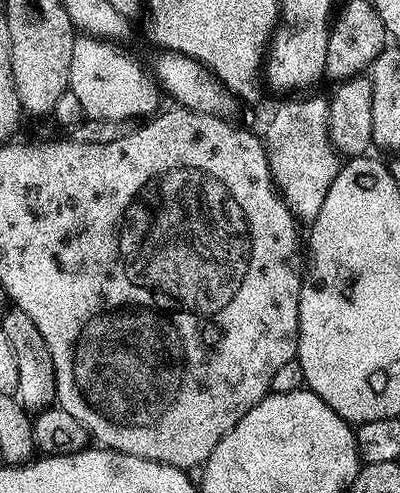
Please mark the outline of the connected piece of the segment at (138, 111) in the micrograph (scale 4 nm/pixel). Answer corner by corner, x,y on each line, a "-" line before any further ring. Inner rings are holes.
79,35
73,43
69,91
77,95
84,118
93,121
131,121
135,117
146,118
154,114
160,108
160,86
153,77
151,82
150,75
129,54
122,53
118,44
107,39
98,41
97,38
95,35

